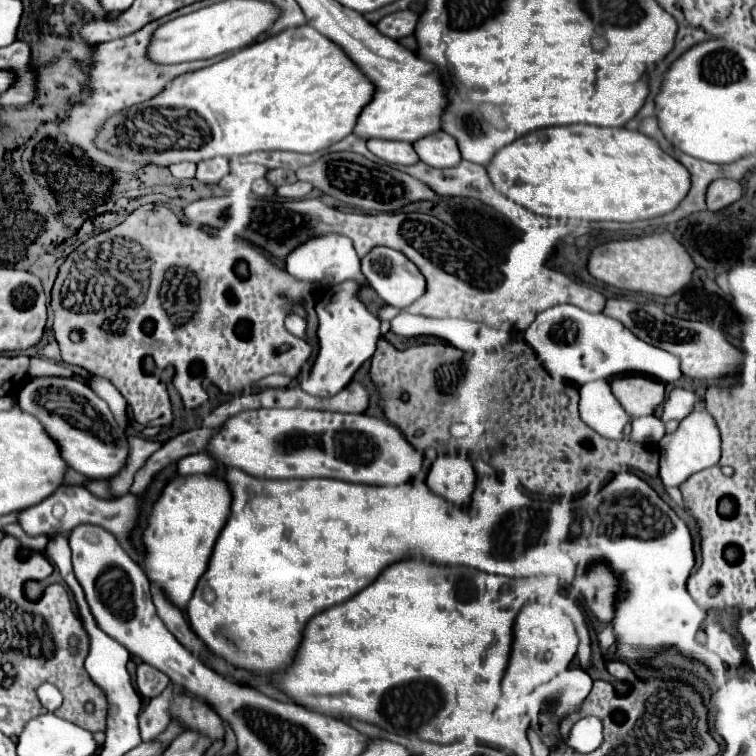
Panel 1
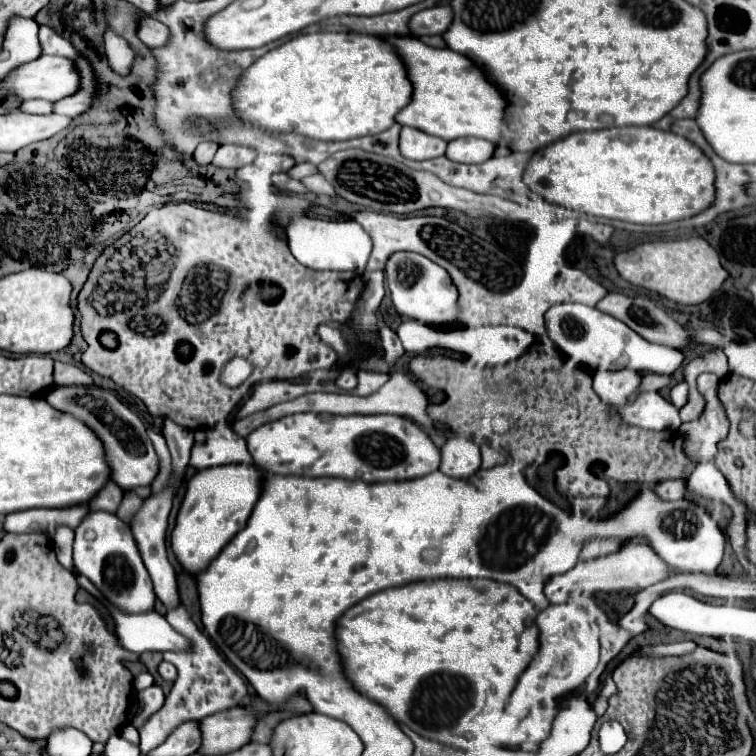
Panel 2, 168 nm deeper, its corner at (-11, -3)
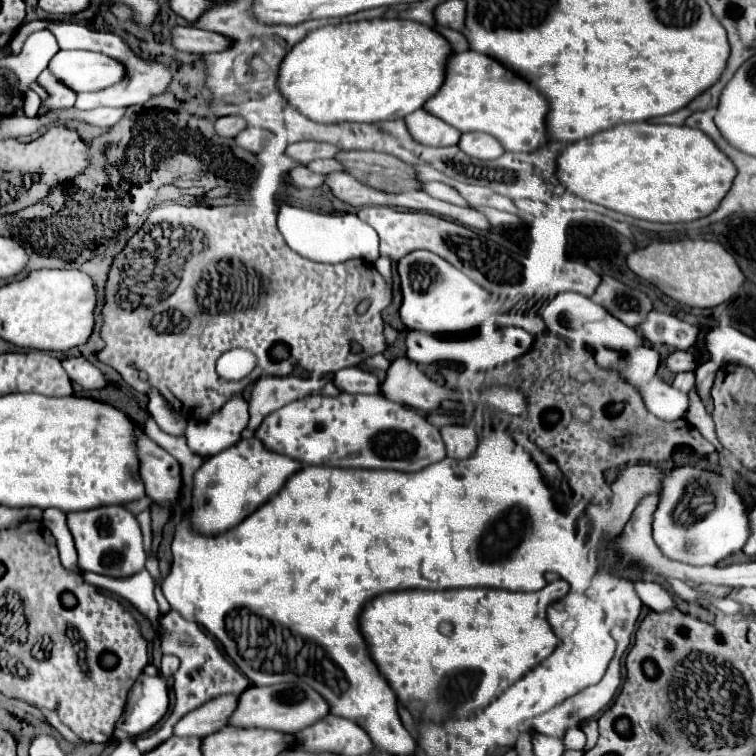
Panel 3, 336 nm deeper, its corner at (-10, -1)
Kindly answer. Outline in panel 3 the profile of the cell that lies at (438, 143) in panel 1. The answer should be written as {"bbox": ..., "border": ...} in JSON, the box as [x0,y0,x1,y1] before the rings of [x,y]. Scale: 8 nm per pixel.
{"bbox":[458,133,504,159],"border":[[[466,133],[462,135],[458,145],[462,147],[464,153],[478,159],[494,159],[504,153],[504,147],[500,145],[500,141],[488,133]]]}

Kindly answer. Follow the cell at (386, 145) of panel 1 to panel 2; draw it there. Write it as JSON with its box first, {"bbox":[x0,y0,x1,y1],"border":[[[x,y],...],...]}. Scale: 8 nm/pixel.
{"bbox":[399,127,447,161],"border":[[[403,127],[401,137],[399,137],[399,151],[405,159],[411,161],[425,161],[425,159],[435,159],[445,153],[447,141],[439,137],[431,137],[419,129]]]}

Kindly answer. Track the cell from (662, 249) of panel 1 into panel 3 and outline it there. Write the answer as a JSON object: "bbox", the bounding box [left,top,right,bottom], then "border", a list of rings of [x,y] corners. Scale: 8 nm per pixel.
{"bbox":[628,239,746,307],"border":[[[706,239],[654,241],[628,255],[628,267],[642,279],[654,283],[664,295],[688,307],[716,307],[738,297],[746,277],[724,245]]]}

